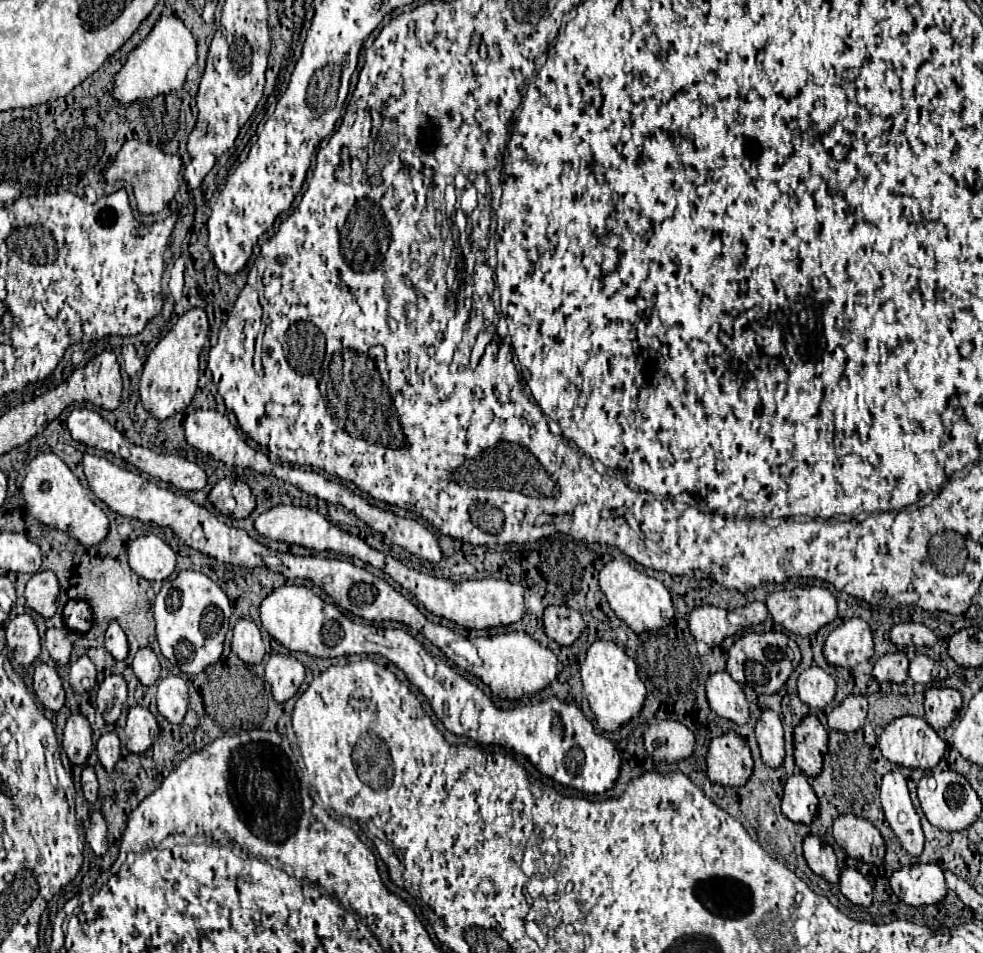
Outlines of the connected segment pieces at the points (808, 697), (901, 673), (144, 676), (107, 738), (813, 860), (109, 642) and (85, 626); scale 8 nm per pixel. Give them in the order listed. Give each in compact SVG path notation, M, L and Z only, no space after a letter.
M811 666L809 670L799 674L797 688L801 702L805 702L813 710L829 706L835 698L835 680L817 666Z
M895 652L895 654L885 654L875 662L873 676L879 682L895 682L903 684L909 676L909 662L905 652Z
M141 648L135 654L133 672L143 686L151 686L153 682L157 682L159 672L161 672L161 664L159 664L159 658L155 656L155 652L151 648Z
M107 732L107 734L103 734L99 738L99 742L97 742L97 756L99 756L99 762L103 764L103 768L107 772L111 772L115 768L115 762L121 756L121 748L119 748L117 734Z
M807 836L807 840L803 842L803 852L805 852L805 860L809 864L809 868L825 878L829 884L839 882L839 866L837 866L837 858L833 848L821 840L819 836Z
M111 622L107 632L105 632L105 648L115 660L125 660L127 658L127 652L129 652L127 636L117 622Z
M69 600L63 610L63 622L71 632L87 632L93 622L91 606L83 600Z

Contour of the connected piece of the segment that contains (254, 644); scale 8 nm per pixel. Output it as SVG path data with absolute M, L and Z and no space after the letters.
M239 620L233 628L233 650L245 664L259 664L265 656L265 646L259 628L253 620Z

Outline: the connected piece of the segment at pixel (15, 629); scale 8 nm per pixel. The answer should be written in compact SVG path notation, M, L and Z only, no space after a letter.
M29 614L15 616L7 626L7 646L21 666L29 666L41 654L41 640L37 626Z

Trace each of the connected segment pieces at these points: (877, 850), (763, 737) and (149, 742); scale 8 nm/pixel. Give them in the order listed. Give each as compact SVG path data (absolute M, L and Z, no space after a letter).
M847 814L835 820L833 836L839 848L851 858L861 860L869 866L883 866L885 862L885 840L881 832L867 820Z
M763 710L761 718L755 726L757 742L761 748L763 762L769 768L779 768L785 758L785 740L783 740L783 726L779 716L773 710Z
M133 706L127 714L125 734L127 734L127 750L131 754L143 754L153 746L153 742L159 736L159 726L155 716L147 708Z

